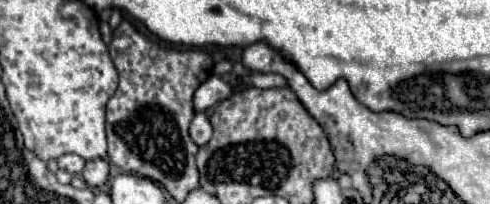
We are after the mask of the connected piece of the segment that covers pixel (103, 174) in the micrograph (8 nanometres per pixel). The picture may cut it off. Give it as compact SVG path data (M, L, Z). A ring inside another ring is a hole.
M94 159L94 161L88 161L84 171L82 171L82 179L90 185L90 187L102 187L106 185L110 177L110 165L106 159Z

